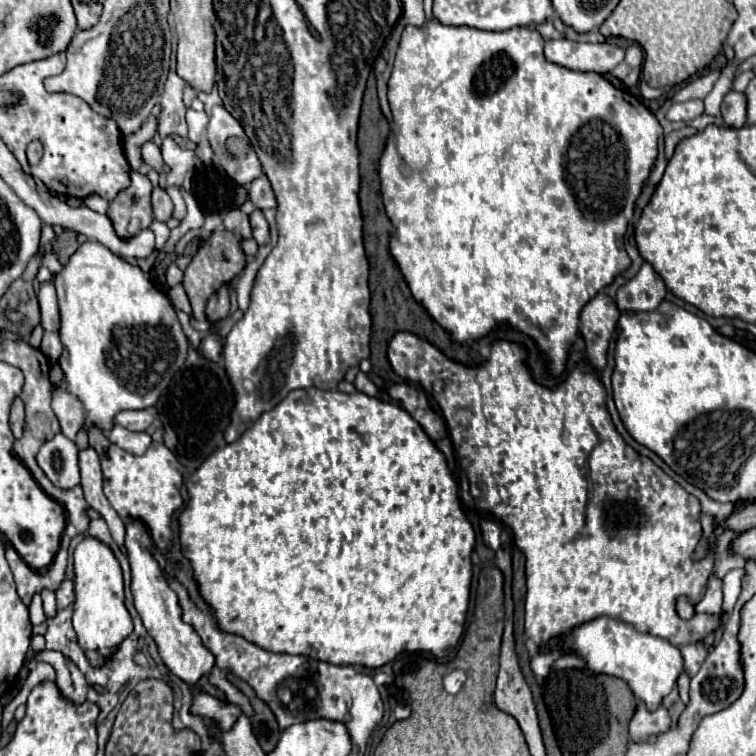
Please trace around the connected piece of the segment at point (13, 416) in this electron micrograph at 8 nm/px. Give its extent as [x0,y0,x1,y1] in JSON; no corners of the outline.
[10,397,24,439]

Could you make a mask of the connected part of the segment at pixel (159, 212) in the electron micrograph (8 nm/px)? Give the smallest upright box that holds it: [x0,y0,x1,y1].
[152,187,172,223]

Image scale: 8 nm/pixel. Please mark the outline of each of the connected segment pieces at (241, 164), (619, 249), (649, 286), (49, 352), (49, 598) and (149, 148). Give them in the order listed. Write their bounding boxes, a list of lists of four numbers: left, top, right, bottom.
[[208,107,262,187],[378,19,662,377],[616,261,664,311],[40,331,62,361],[40,589,56,619],[142,141,164,171]]

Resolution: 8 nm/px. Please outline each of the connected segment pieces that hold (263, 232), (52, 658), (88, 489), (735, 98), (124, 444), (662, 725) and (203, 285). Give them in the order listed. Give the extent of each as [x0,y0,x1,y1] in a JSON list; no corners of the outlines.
[[250,209,270,246],[26,649,86,705],[80,447,126,553],[722,91,746,129],[108,425,152,455],[630,703,672,741],[184,231,246,321]]

